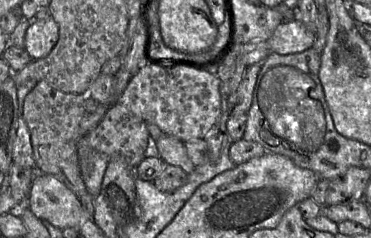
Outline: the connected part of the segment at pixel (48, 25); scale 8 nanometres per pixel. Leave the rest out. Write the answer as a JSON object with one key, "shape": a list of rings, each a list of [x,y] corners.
{"shape":[[[52,17],[31,21],[25,36],[24,49],[33,60],[47,57],[59,39],[59,26]]]}

